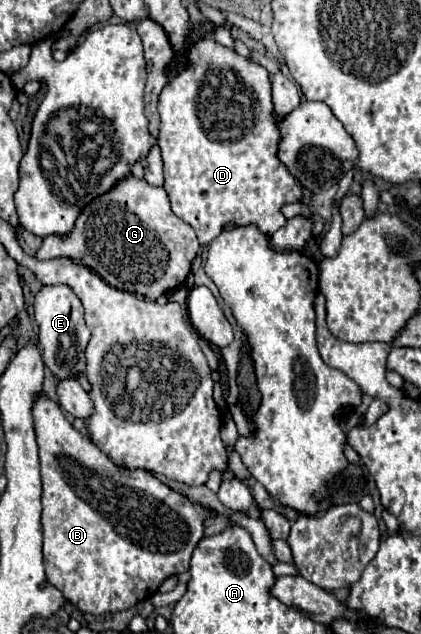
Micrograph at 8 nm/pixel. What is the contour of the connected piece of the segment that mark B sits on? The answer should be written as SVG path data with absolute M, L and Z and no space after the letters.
M40 393L34 399L34 407L32 407L32 417L34 417L34 429L36 429L36 441L38 441L38 449L40 449L40 473L42 473L42 529L44 529L44 565L46 565L46 577L48 581L62 591L64 599L68 599L72 605L76 605L80 611L84 613L92 613L92 615L104 615L104 613L116 613L116 611L124 611L134 607L138 601L142 599L150 599L160 583L166 577L172 575L180 575L184 571L188 571L190 567L190 557L192 557L192 549L198 545L200 537L204 535L204 521L210 519L210 507L180 495L178 491L170 489L168 485L164 485L160 479L156 479L150 471L146 469L120 469L118 465L114 465L96 445L92 445L92 441L88 437L84 437L82 433L78 433L62 415L58 403L54 403L52 399L48 399L44 393Z

